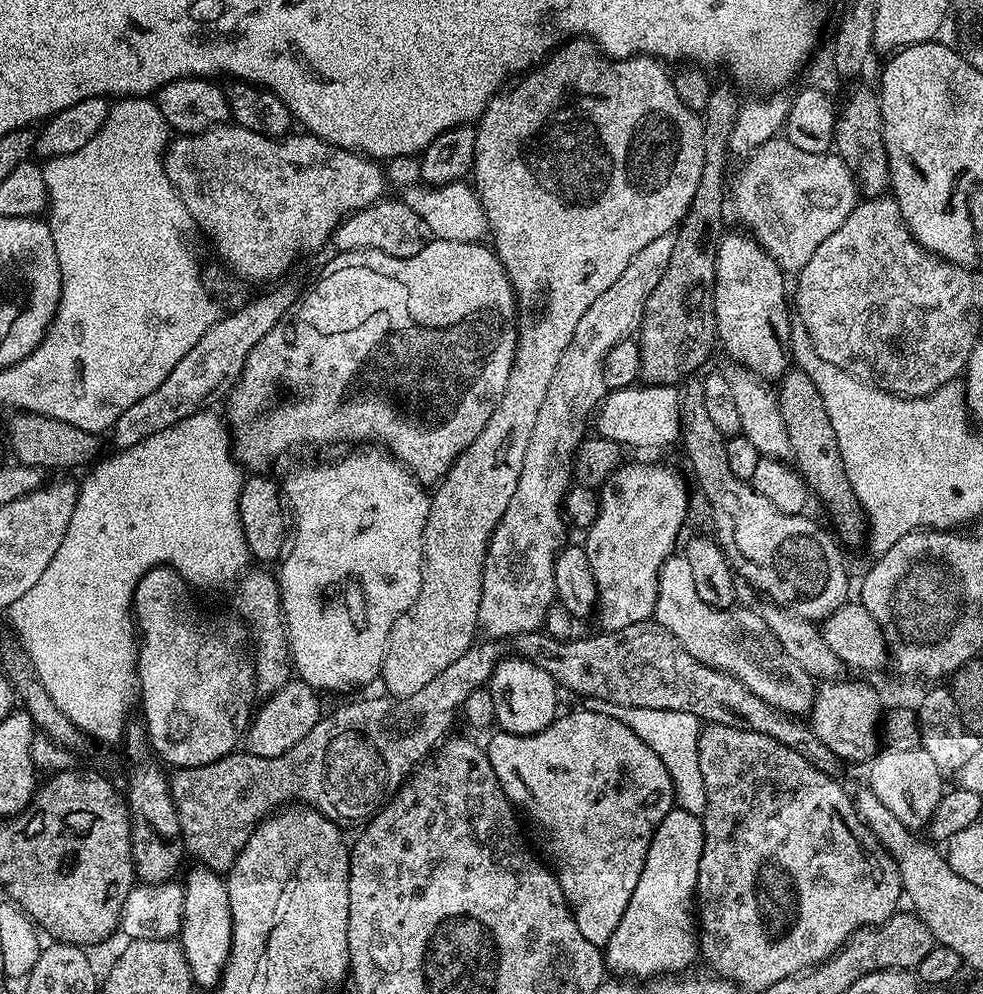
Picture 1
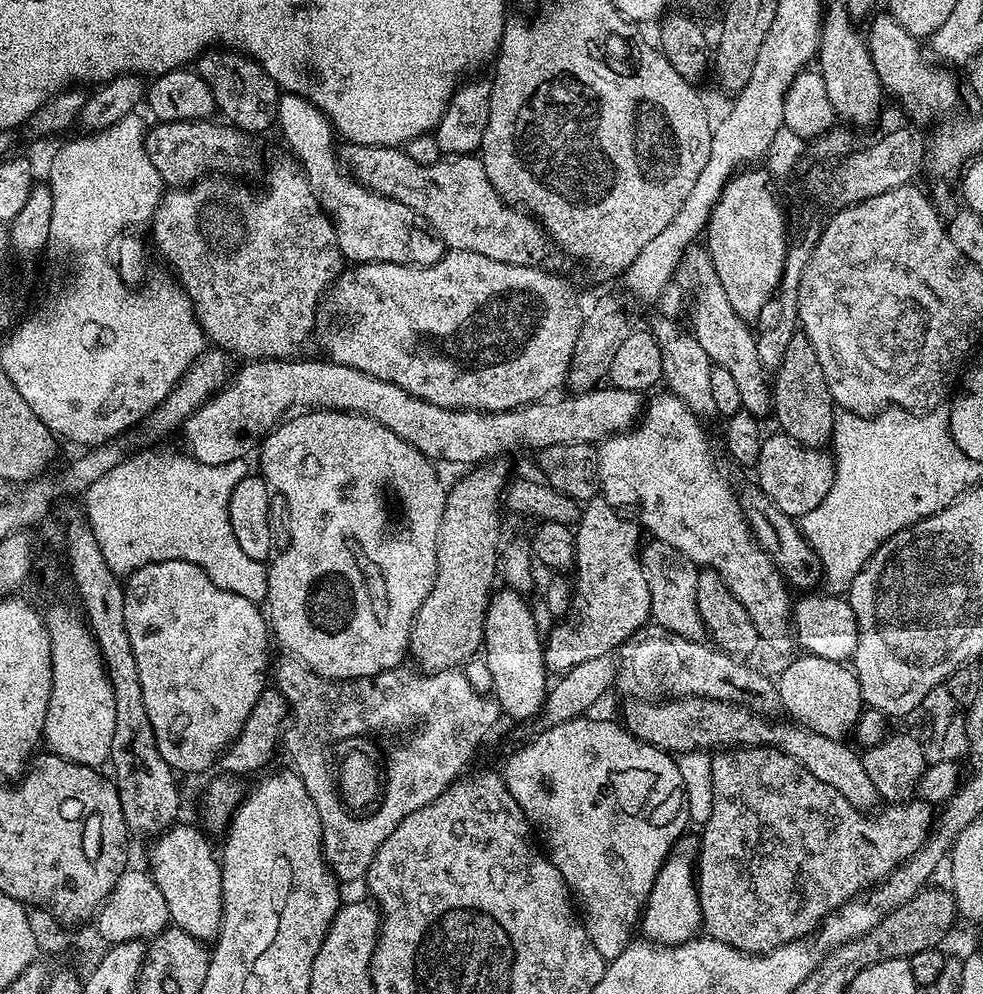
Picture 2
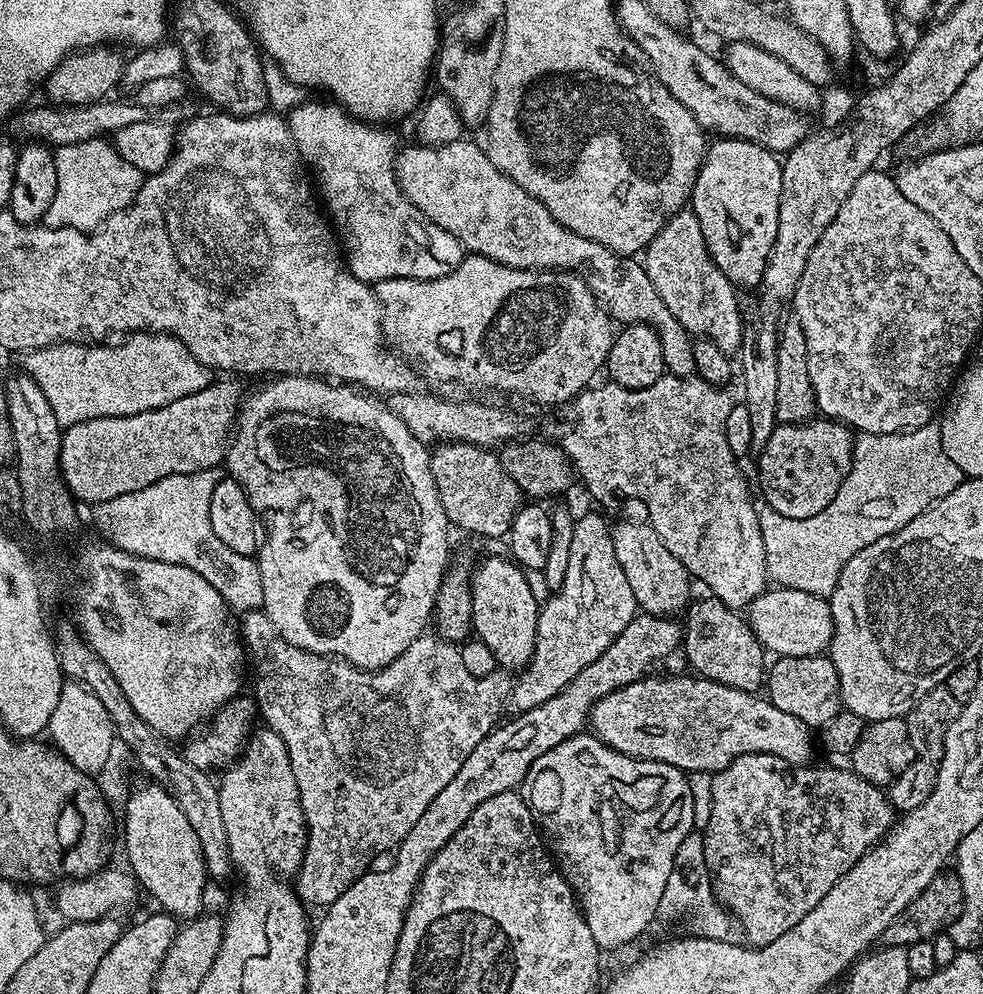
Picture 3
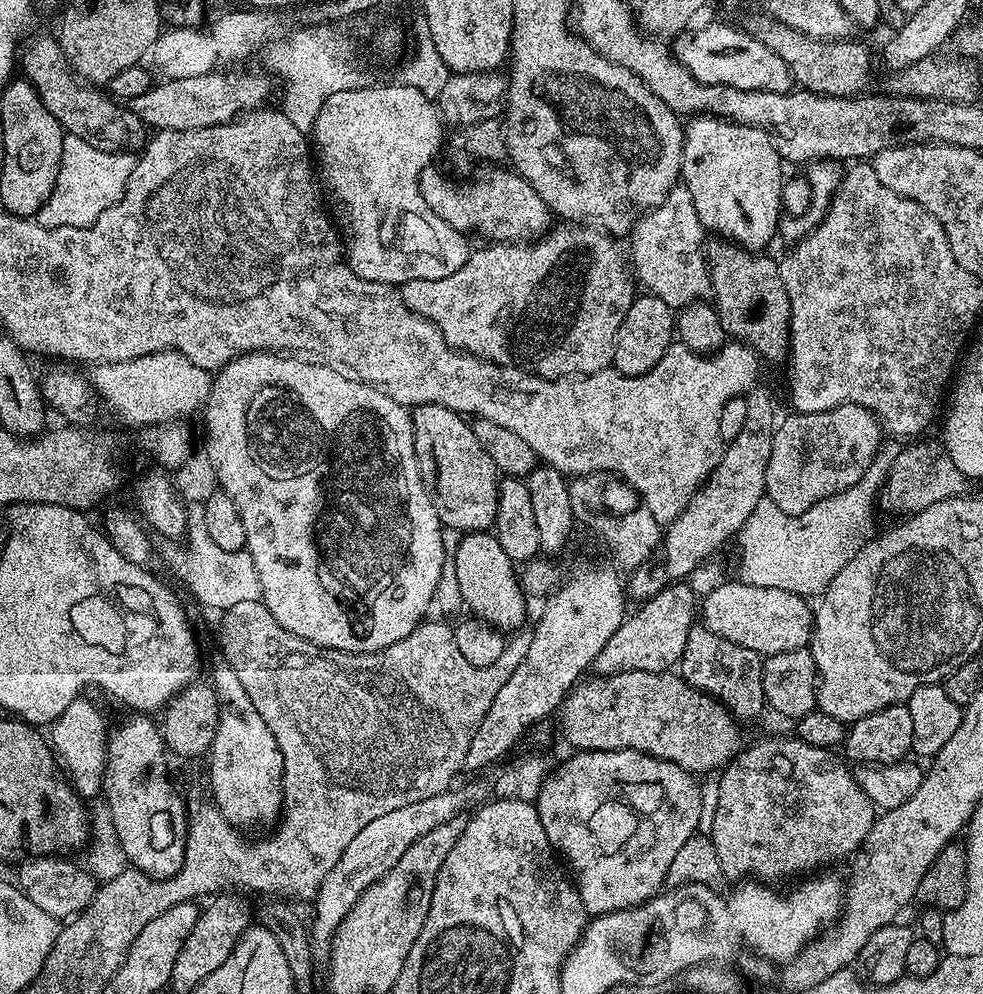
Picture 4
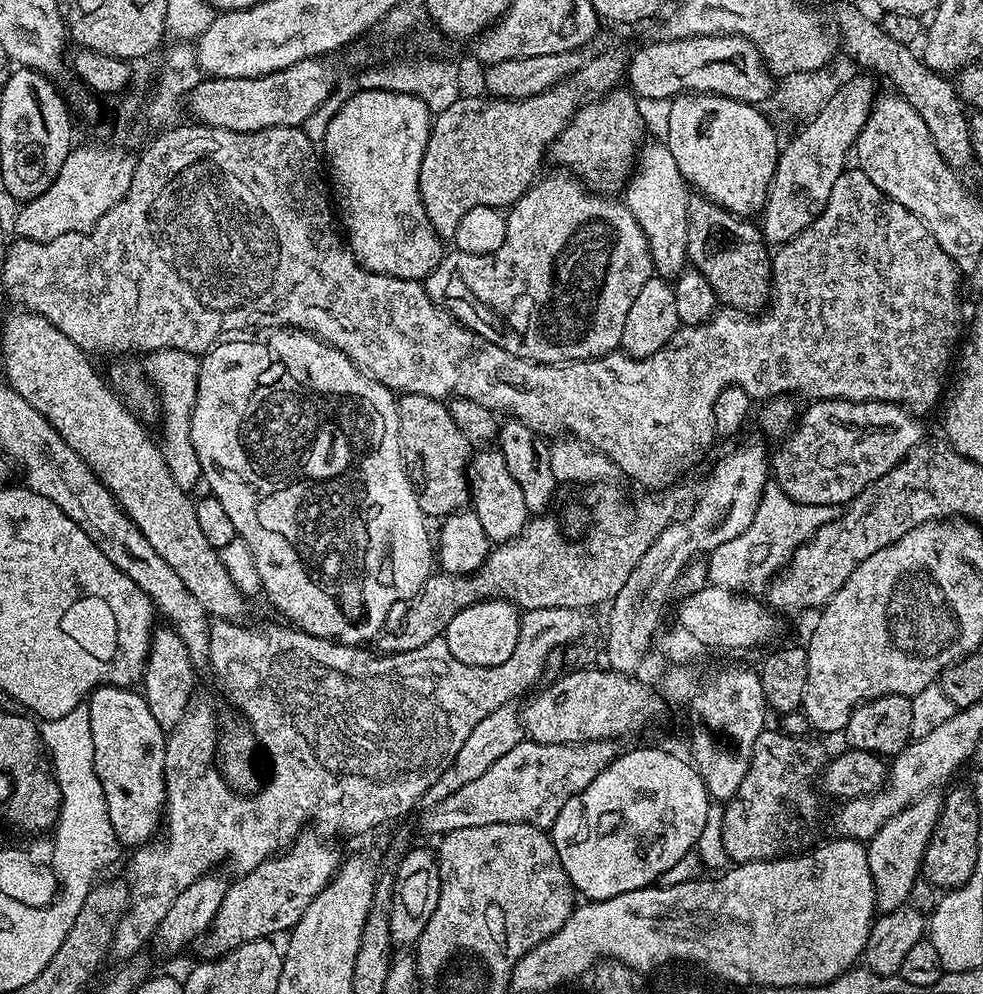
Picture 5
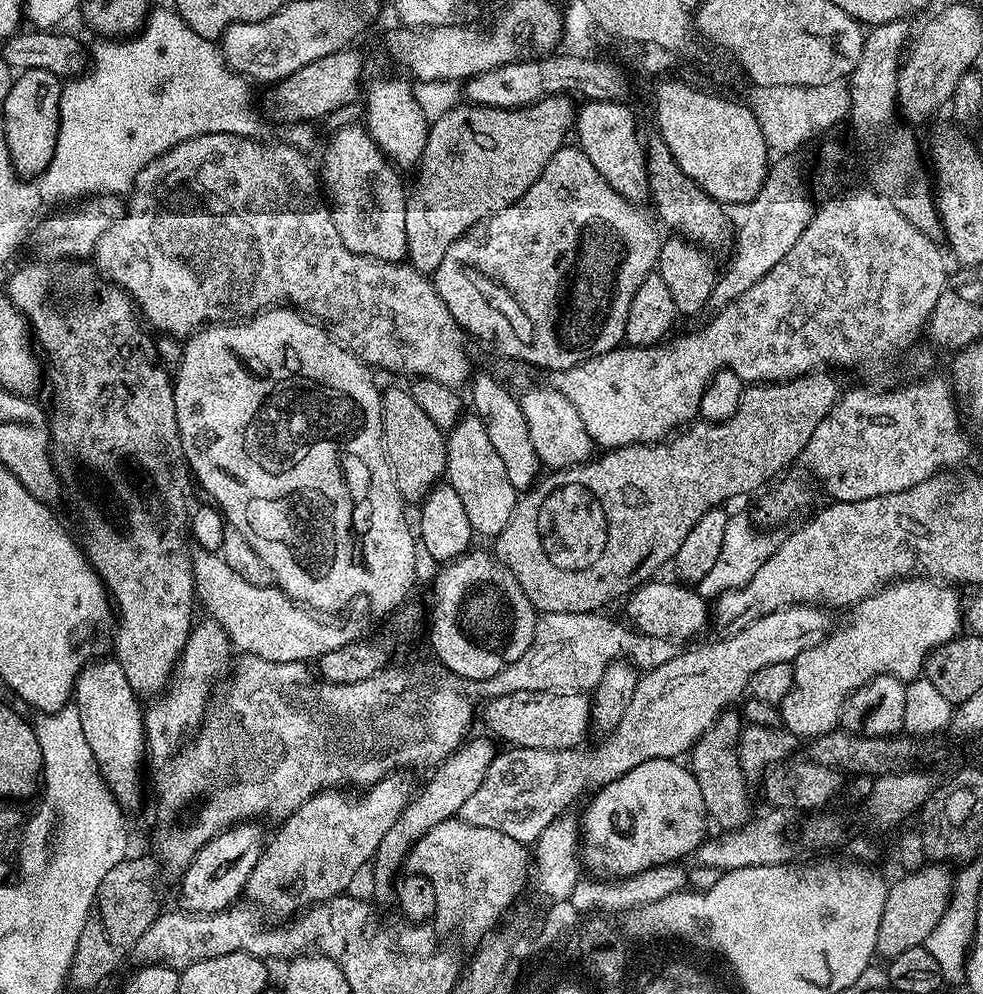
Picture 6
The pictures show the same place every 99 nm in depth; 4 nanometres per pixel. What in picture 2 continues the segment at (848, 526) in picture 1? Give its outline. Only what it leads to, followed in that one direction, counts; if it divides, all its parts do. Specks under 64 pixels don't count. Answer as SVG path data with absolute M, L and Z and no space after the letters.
M797 334L790 338L786 354L782 354L780 367L775 369L770 384L772 393L772 412L780 423L779 431L805 448L829 447L832 438L832 418L834 405L826 378L822 374L822 362L814 354L814 346L807 336Z

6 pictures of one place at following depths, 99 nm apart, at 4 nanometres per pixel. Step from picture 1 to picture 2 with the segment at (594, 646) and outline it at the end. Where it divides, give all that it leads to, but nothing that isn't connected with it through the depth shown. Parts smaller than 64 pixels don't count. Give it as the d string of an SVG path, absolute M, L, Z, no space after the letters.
M645 626L620 645L619 656L614 684L628 700L663 702L700 696L704 700L750 708L765 718L781 715L777 681L763 676L756 668L747 668L743 659L722 652L711 643L687 640L659 626Z

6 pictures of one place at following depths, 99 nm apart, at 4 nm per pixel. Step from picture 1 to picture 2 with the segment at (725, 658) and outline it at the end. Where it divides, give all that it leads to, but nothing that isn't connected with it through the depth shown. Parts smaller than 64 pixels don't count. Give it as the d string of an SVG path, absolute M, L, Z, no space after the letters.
M652 538L641 547L640 565L644 571L646 582L650 586L650 606L652 607L651 619L659 627L670 630L687 640L697 642L705 639L704 623L698 614L696 605L696 574L697 565L678 550L668 544Z

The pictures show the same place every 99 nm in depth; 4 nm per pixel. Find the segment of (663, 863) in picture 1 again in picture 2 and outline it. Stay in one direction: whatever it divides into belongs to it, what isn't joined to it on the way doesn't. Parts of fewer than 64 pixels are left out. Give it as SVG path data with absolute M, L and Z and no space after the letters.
M685 834L676 841L671 854L664 860L660 868L660 873L656 875L654 886L650 890L648 900L644 904L642 913L642 932L649 941L657 944L684 944L687 940L695 940L701 935L702 921L700 919L700 895L696 889L696 874L698 871L698 844L695 839L691 840L691 835Z

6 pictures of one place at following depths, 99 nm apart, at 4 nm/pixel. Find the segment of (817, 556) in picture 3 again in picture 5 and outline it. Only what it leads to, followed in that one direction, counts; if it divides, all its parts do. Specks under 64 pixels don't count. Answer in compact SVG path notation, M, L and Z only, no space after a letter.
M765 488L750 526L746 526L738 538L722 542L722 546L718 546L707 557L709 585L741 594L755 593L752 592L755 588L763 589L783 569L792 553L811 540L823 524L831 524L837 515L833 505L799 504L781 488Z

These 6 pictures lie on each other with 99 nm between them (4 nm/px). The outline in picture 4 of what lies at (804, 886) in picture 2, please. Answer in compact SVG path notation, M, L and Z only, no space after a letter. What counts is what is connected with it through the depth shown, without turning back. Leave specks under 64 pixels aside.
M797 738L760 740L749 748L747 745L719 773L718 810L714 810L710 837L725 877L732 879L733 876L736 882L745 878L776 882L772 880L803 877L813 870L836 866L832 864L839 860L847 861L859 849L877 818L878 809L856 785L853 769L848 769L849 765L836 754L833 749L810 746Z

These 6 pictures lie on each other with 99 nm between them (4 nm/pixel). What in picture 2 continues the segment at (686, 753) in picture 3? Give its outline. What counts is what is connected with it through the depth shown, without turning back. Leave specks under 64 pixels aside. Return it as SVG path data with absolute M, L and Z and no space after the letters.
M687 696L684 700L663 702L628 700L625 705L623 727L639 740L662 748L669 754L699 752L701 749L727 750L741 746L771 746L785 752L803 768L810 770L810 774L814 774L818 782L834 786L834 790L838 790L838 794L842 794L842 798L846 798L850 806L872 810L868 808L881 803L878 790L874 790L874 782L870 782L870 777L866 775L863 755L851 743L848 745L844 740L826 738L826 734L818 734L805 728L803 724L776 724L780 722L757 716L750 708L739 708L736 704L717 700L704 700L700 696Z

